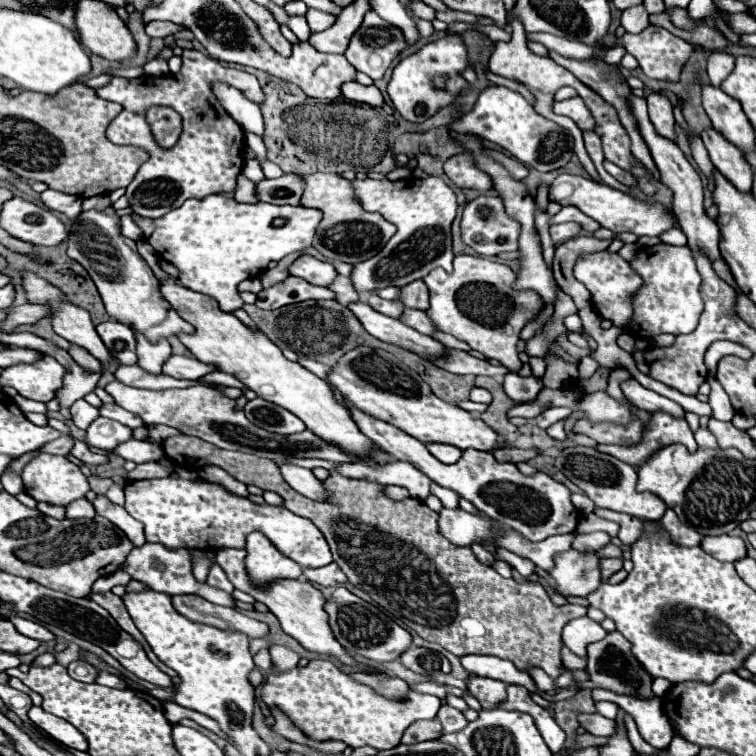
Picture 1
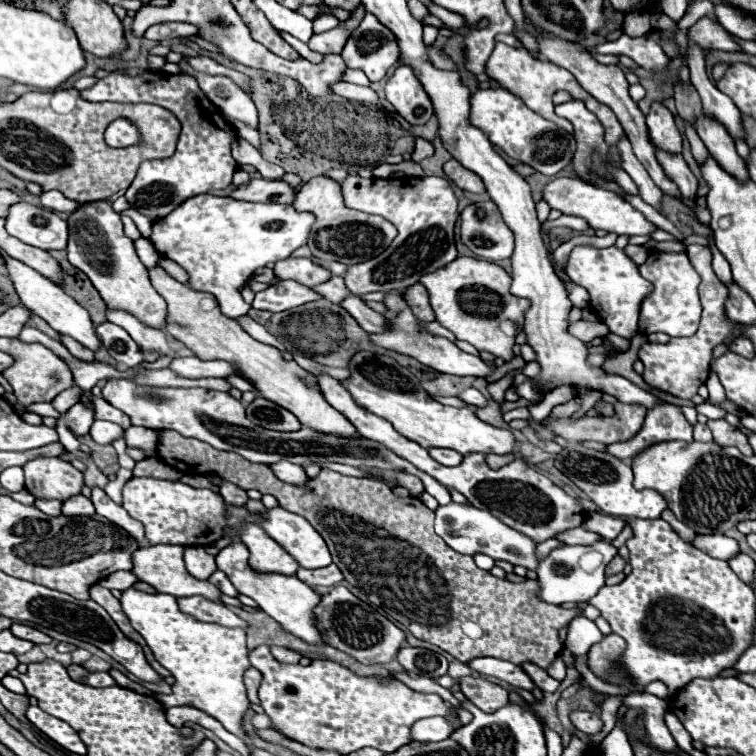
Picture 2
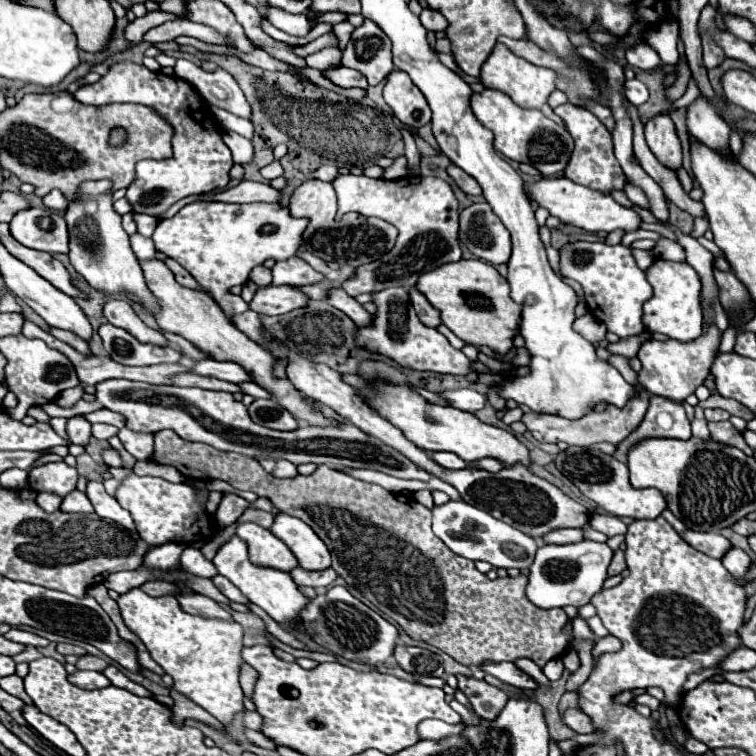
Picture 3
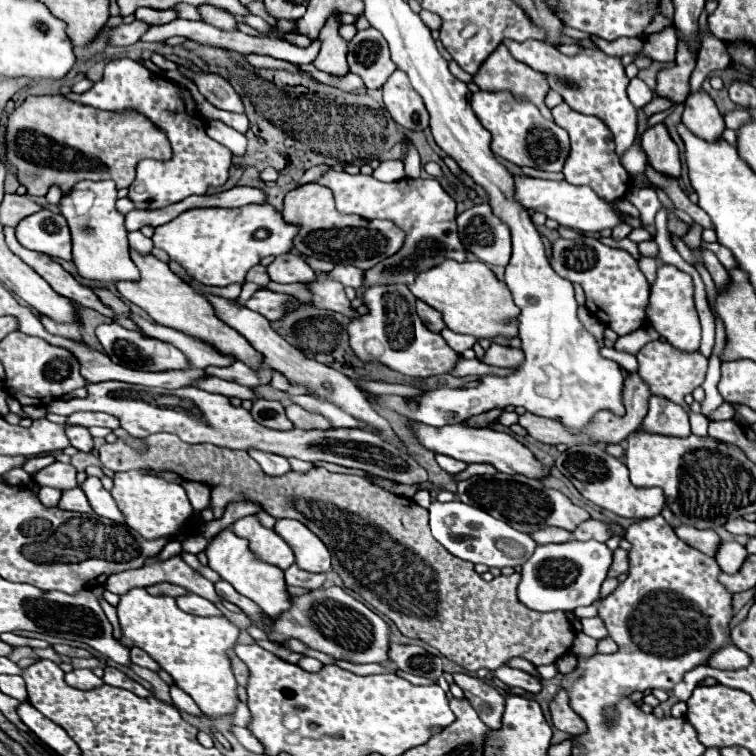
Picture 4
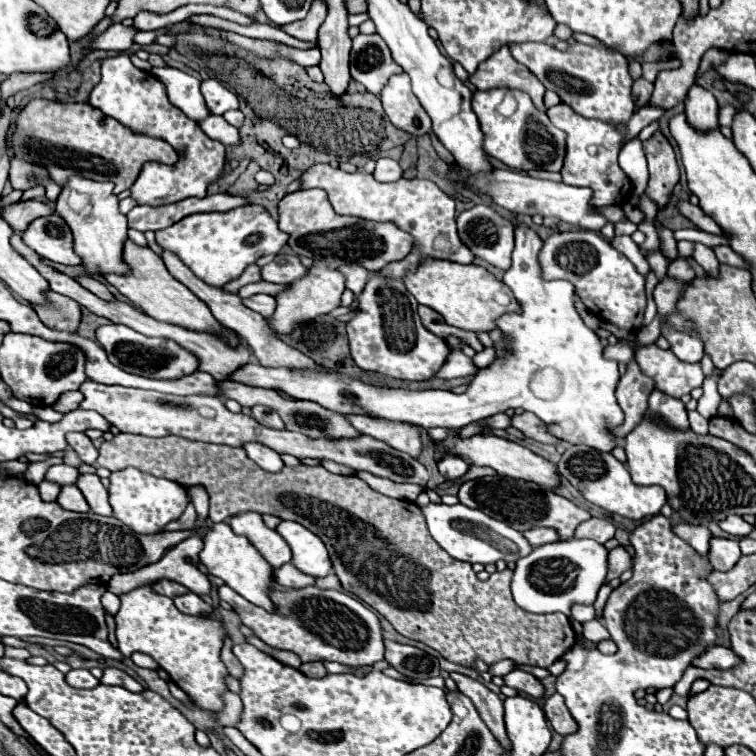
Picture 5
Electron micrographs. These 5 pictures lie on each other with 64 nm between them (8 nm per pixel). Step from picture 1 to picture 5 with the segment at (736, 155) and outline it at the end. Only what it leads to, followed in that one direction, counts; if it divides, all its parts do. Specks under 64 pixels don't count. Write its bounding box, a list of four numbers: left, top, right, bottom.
[684,84,720,132]

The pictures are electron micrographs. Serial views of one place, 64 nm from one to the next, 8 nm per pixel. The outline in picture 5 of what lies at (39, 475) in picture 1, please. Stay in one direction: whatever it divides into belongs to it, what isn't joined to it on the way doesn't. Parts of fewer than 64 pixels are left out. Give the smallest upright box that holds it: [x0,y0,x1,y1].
[44,464,78,486]

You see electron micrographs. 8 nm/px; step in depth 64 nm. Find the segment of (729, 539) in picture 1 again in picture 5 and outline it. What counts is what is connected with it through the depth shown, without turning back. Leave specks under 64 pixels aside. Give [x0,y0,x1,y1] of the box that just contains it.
[672,524,712,556]

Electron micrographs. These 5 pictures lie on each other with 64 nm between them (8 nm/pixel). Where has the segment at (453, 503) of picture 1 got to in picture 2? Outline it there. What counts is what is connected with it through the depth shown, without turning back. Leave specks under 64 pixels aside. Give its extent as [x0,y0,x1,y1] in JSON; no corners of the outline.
[102,378,452,504]

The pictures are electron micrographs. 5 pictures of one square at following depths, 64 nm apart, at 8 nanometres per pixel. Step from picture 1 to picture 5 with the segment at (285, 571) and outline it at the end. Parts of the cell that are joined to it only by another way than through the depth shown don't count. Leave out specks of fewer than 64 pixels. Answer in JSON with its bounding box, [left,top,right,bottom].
[228,512,292,568]

